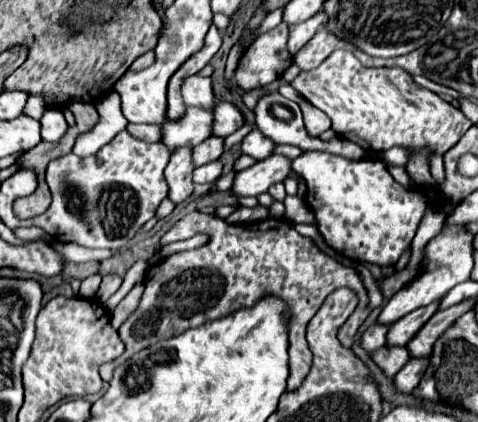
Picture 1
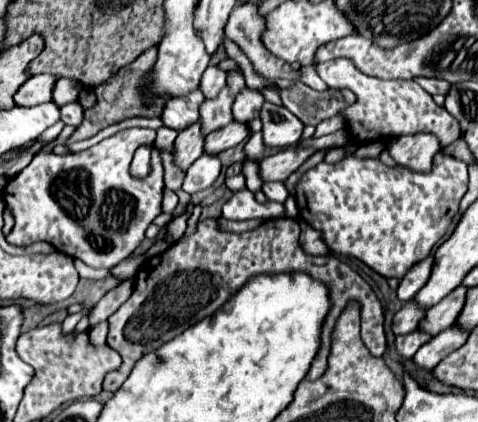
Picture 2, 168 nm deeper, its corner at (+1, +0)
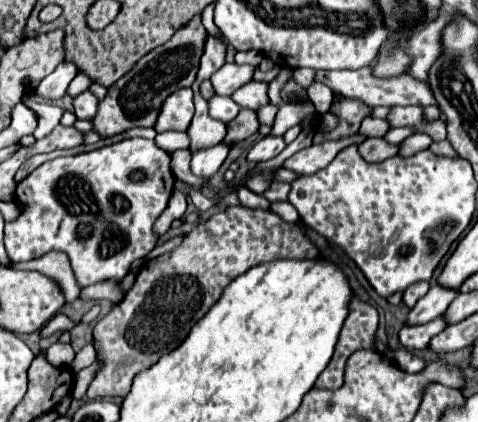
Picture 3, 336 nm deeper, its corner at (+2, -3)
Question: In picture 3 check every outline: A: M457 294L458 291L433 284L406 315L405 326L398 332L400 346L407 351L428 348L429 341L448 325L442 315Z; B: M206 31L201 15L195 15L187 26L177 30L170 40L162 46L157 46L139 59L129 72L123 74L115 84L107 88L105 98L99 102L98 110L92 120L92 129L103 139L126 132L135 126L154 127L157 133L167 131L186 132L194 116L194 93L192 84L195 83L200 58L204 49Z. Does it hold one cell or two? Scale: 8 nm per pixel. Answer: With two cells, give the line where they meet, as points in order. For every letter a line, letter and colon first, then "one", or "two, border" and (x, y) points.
A: two, border (441, 317), (438, 316), (426, 323), (405, 326)
B: two, border (191, 87), (177, 89), (163, 102), (154, 127)

